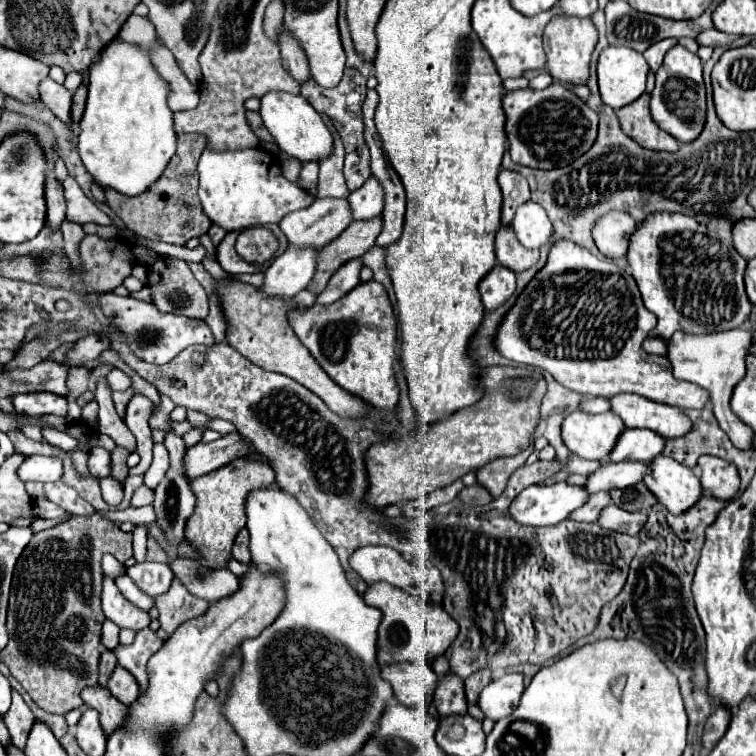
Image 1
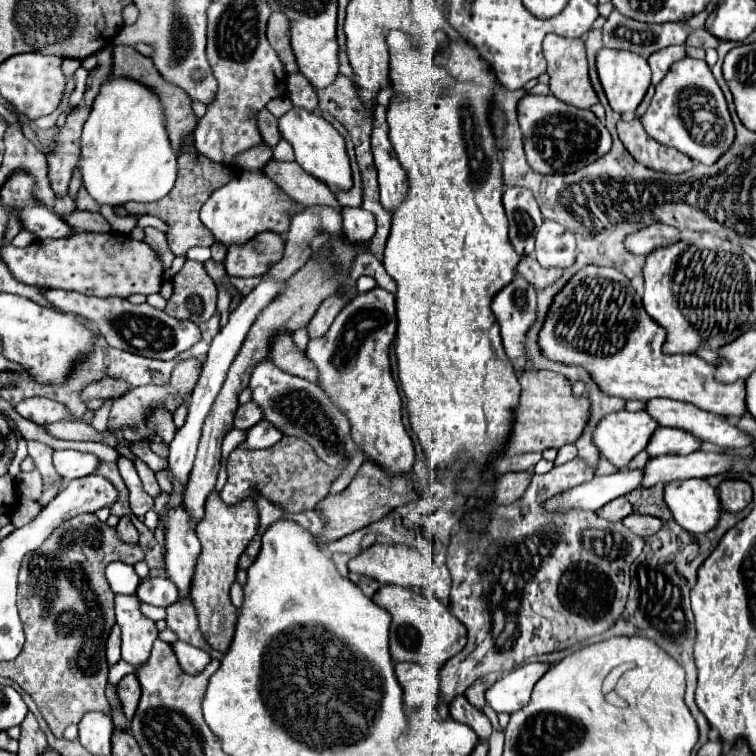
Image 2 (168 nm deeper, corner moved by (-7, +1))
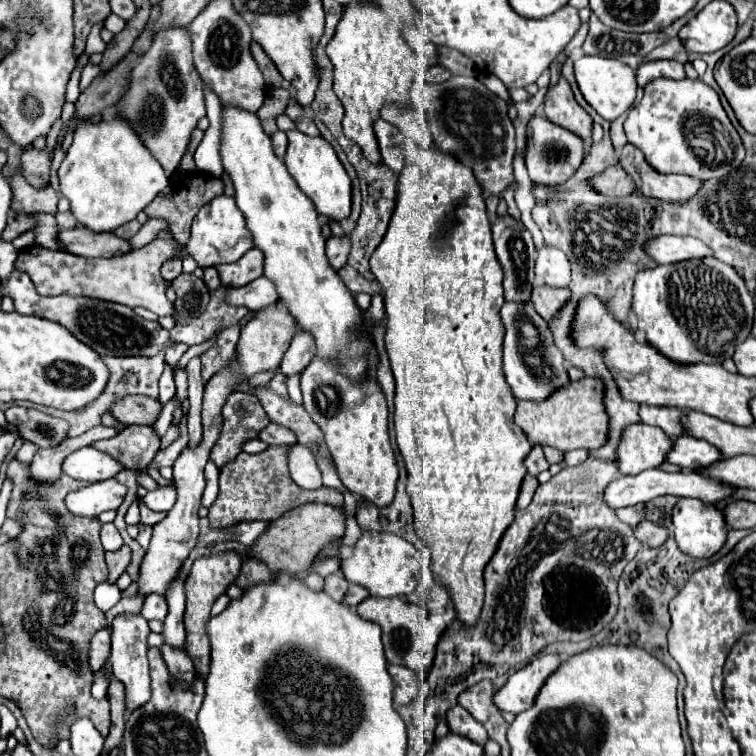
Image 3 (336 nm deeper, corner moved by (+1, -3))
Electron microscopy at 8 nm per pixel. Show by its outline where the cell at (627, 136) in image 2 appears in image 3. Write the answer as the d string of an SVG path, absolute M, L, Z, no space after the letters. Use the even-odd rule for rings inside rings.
M627 144L621 150L619 164L627 170L627 174L631 174L641 194L669 204L685 204L701 190L701 182L695 178L681 174L659 174L649 168L643 152L639 152L633 144Z

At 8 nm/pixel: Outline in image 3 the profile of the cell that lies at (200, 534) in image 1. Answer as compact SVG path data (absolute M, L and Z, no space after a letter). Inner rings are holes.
M219 552L213 554L209 558L201 558L195 560L193 570L189 574L189 578L185 580L185 598L187 598L187 606L185 606L185 632L187 632L187 640L185 640L185 652L189 654L189 658L195 664L195 672L197 676L207 676L209 672L209 662L211 662L211 646L209 646L209 638L205 634L205 626L211 618L211 606L213 602L227 592L227 588L235 582L235 578L239 576L241 570L241 556L237 552Z

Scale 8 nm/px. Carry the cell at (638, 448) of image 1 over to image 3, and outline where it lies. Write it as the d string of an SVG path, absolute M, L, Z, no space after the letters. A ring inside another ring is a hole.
M687 434L681 438L675 438L673 450L669 452L671 464L677 464L689 470L703 470L719 460L723 460L723 456L715 446L711 446L707 440L697 440Z

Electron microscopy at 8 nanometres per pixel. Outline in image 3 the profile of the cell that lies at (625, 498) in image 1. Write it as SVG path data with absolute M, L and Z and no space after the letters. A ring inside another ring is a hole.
M661 496L661 498L651 500L647 504L647 520L657 522L671 530L671 510L677 504L677 500L679 498L675 498L675 496Z

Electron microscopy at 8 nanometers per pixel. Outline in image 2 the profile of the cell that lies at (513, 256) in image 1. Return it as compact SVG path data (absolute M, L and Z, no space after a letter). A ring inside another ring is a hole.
M521 256L519 264L517 264L517 274L521 274L529 284L533 284L537 290L541 290L541 288L553 284L561 276L561 270L543 268L537 264L537 260L533 256Z

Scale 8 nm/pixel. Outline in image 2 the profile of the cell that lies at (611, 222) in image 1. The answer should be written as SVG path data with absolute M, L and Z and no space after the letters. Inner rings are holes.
M655 222L655 224L649 224L649 226L643 226L635 232L631 232L623 244L625 248L631 252L631 254L649 254L653 248L657 246L667 246L667 244L673 244L675 240L679 240L679 232L673 230L671 226L667 224L661 224L661 222Z

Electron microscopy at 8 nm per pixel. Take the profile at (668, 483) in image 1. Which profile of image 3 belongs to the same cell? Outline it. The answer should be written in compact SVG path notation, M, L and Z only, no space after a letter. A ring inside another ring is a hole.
M679 498L673 508L675 542L695 558L711 558L727 540L727 524L715 506L707 506L695 498Z

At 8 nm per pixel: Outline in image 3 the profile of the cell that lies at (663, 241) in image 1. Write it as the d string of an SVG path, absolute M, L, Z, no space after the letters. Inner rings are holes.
M703 258L641 270L635 276L631 308L637 316L637 328L645 334L647 342L675 364L721 364L725 358L731 358L735 346L749 336L755 302L733 266L723 264L717 258Z

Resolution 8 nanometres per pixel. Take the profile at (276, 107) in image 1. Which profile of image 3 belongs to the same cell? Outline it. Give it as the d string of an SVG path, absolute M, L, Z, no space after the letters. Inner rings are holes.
M299 130L287 132L287 138L289 138L289 148L283 162L287 166L287 172L299 186L299 190L311 198L317 214L321 214L323 218L335 222L345 220L351 214L351 180L343 164L339 162L333 146L321 136L311 138L301 134Z

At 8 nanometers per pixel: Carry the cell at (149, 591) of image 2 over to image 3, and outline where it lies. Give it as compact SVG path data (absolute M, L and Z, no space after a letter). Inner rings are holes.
M159 594L147 596L145 602L143 602L141 614L143 614L143 618L147 618L147 620L161 620L161 622L163 622L165 616L167 616L167 602L165 602L165 598L159 596Z

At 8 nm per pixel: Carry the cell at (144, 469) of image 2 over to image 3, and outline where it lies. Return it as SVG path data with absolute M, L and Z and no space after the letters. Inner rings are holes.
M143 502L139 504L139 508L141 508L141 524L145 524L145 526L155 526L157 522L161 522L165 518L165 512L147 510L147 506L143 506Z

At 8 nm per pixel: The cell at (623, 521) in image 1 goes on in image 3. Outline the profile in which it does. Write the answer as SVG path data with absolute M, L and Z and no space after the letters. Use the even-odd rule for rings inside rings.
M643 520L643 522L635 528L635 538L637 538L643 546L657 548L657 546L661 546L661 544L669 538L669 530L663 528L663 526L659 526L659 524L653 524L653 522Z

